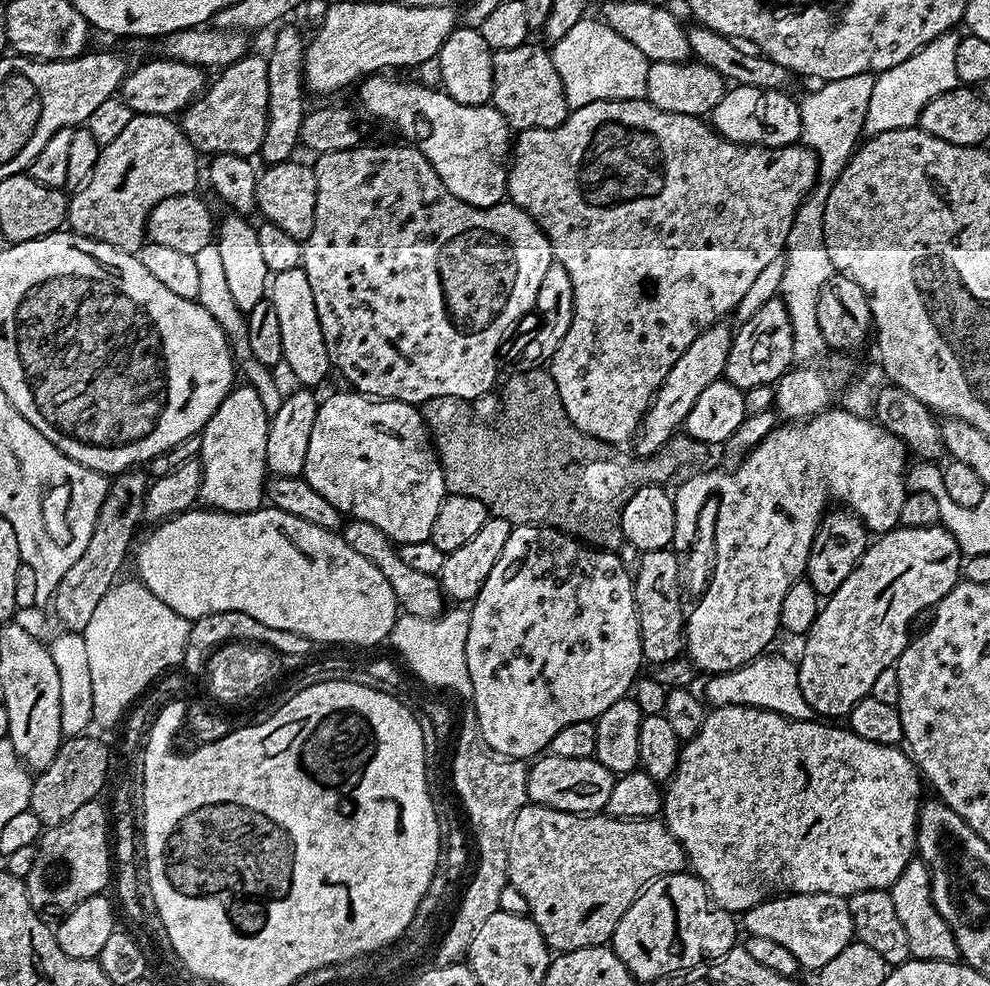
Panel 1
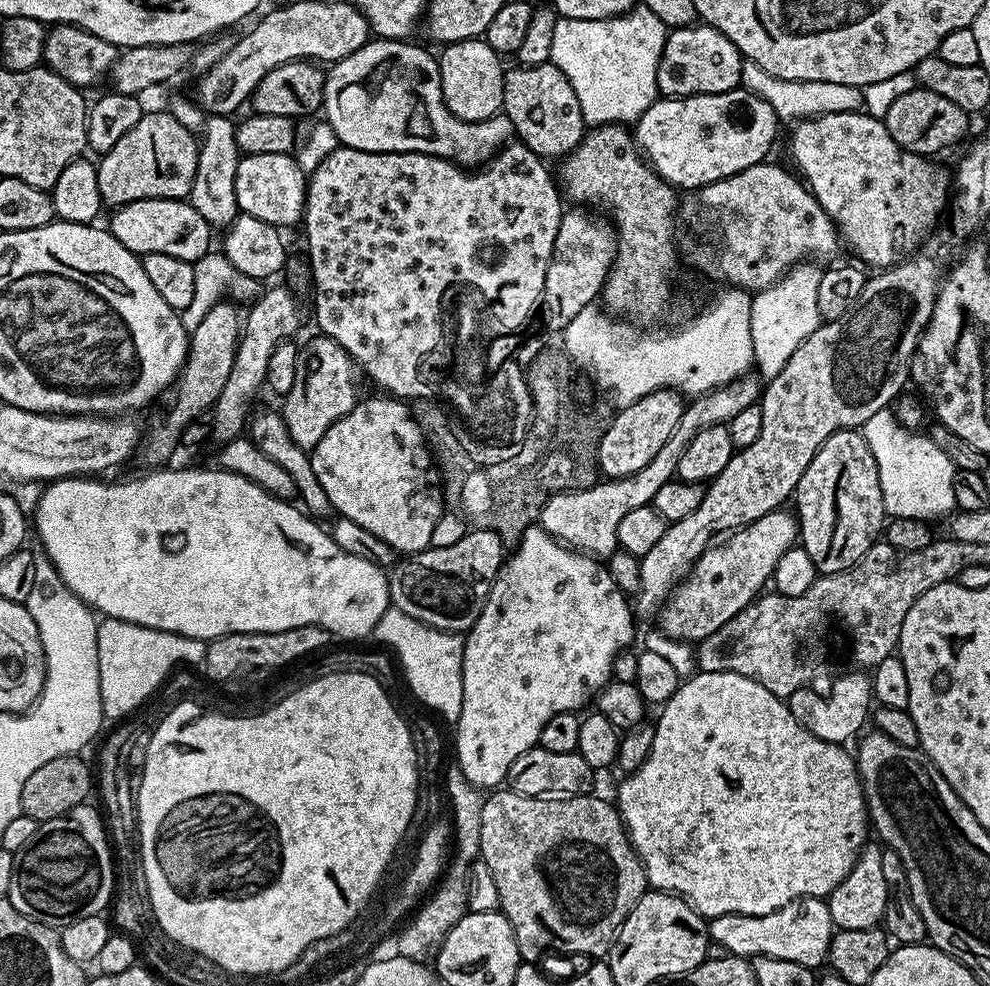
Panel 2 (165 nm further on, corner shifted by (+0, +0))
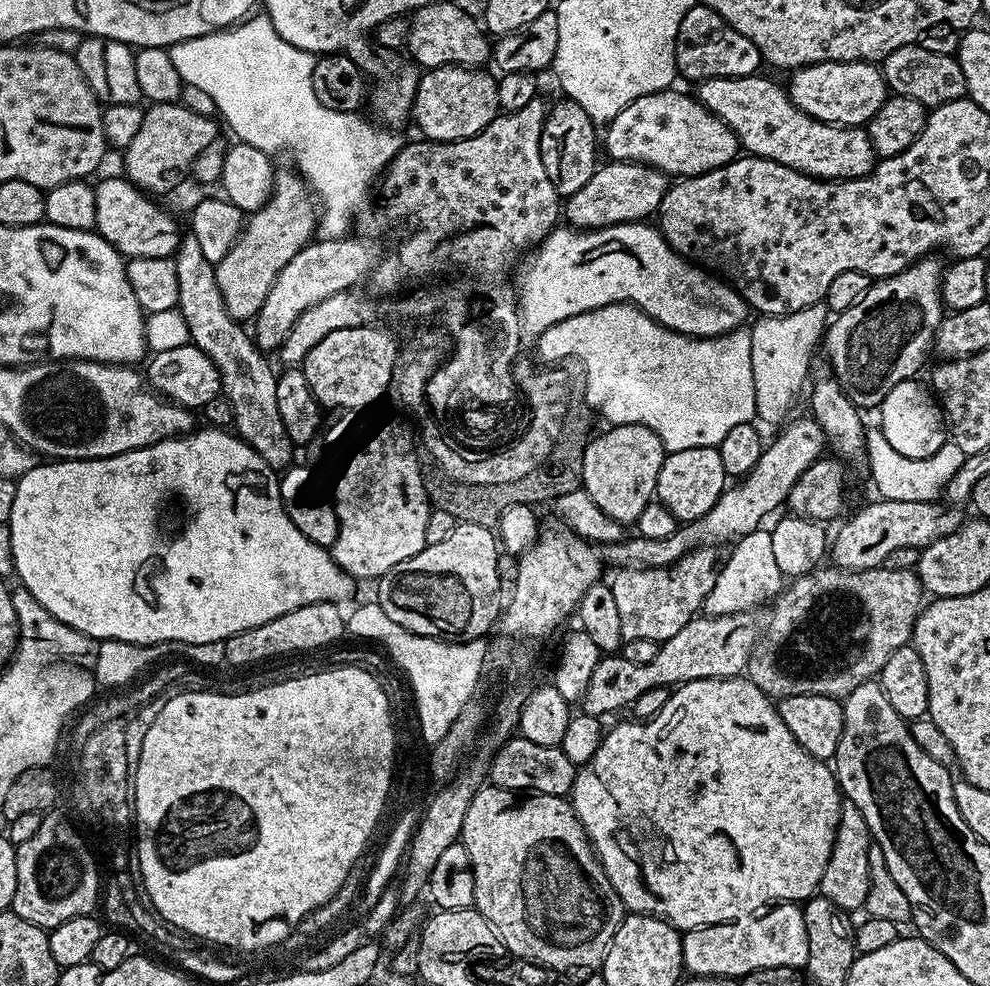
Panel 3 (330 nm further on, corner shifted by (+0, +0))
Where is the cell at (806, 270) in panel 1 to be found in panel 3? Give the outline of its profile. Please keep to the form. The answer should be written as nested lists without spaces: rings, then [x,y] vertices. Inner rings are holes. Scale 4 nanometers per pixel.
[[[821,302],[784,316],[760,316],[751,325],[751,370],[754,371],[755,417],[779,425],[810,374],[810,358],[830,320],[827,303]]]

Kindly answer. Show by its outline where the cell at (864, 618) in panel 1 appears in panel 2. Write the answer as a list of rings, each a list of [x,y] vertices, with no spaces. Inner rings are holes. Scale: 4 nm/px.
[[[848,670],[843,675],[835,677],[831,684],[832,689],[829,690],[828,696],[819,696],[816,692],[810,692],[812,690],[807,687],[802,687],[788,697],[786,703],[797,722],[810,734],[831,744],[844,746],[849,743],[847,740],[852,735],[855,737],[865,727],[864,720],[866,724],[869,719],[868,703],[871,705],[874,700],[872,682],[863,671]]]

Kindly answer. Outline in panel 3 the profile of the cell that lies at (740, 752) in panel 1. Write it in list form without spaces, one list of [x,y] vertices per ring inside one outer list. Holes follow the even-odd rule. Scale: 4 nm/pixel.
[[[738,675],[726,676],[723,680],[695,680],[689,684],[681,684],[671,693],[669,700],[662,706],[656,716],[643,722],[631,723],[616,724],[613,728],[609,727],[605,731],[604,741],[600,743],[598,750],[590,758],[590,762],[579,765],[570,793],[572,809],[576,811],[576,817],[580,819],[580,824],[584,827],[584,832],[592,843],[592,849],[600,857],[600,864],[606,870],[606,878],[610,878],[618,898],[622,898],[624,907],[629,913],[658,916],[667,920],[669,924],[673,924],[677,930],[687,930],[690,928],[705,928],[707,924],[726,924],[777,902],[803,902],[817,895],[820,879],[822,878],[822,870],[826,870],[826,862],[830,862],[830,850],[834,846],[834,834],[840,821],[840,805],[842,803],[840,786],[836,782],[835,771],[825,761],[814,758],[805,748],[798,746],[794,734],[790,734],[790,730],[786,730],[786,722],[782,722],[777,705],[752,680],[745,678],[743,675]]]

